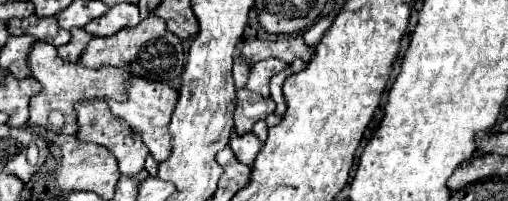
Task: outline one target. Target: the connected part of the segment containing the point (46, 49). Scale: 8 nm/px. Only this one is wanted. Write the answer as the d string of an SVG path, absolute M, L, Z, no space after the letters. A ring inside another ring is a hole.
M36 42L30 50L28 64L32 76L42 84L42 92L30 100L30 126L46 128L48 134L76 134L76 110L74 104L82 100L126 100L126 84L134 76L122 68L104 66L100 70L84 68L82 64L66 62L58 56L56 48L48 42Z

